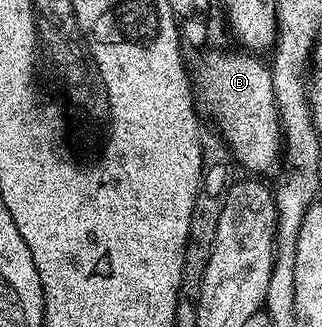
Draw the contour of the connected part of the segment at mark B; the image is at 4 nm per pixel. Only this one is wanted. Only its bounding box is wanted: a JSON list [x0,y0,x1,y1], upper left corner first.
[195,52,281,175]

